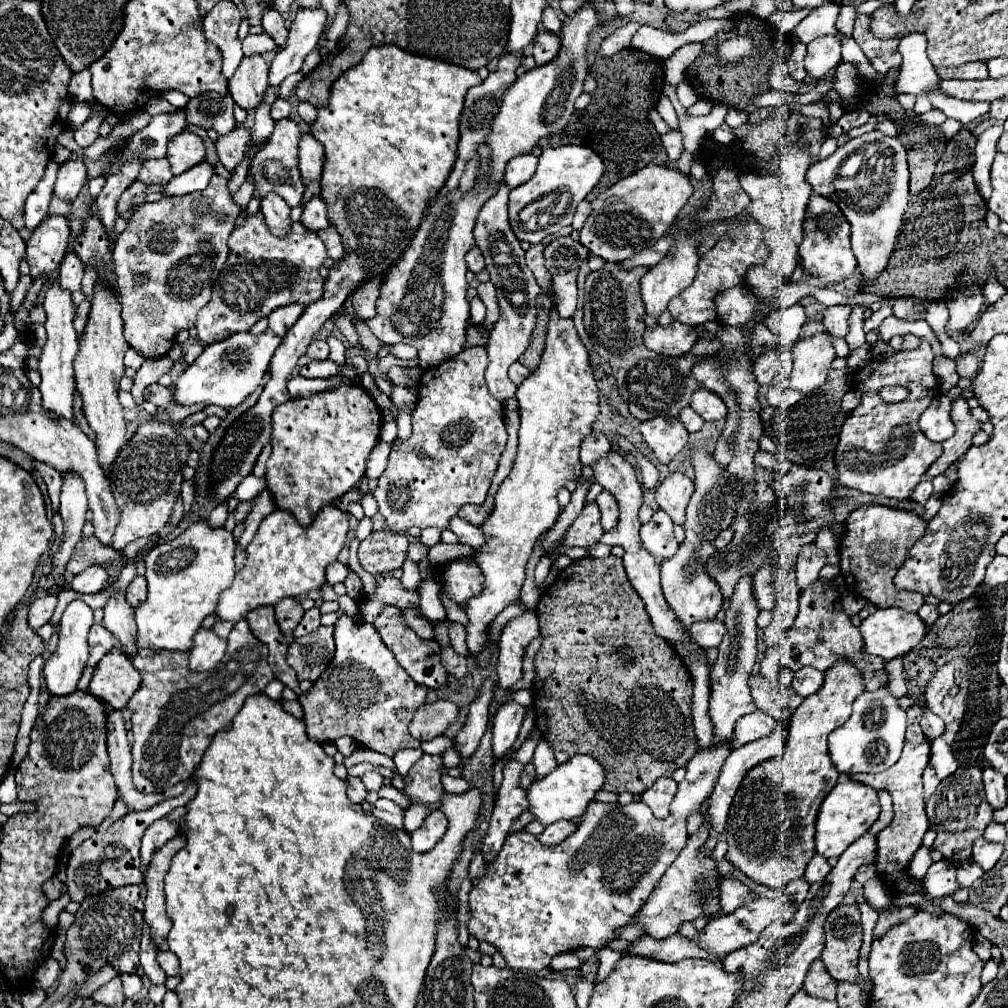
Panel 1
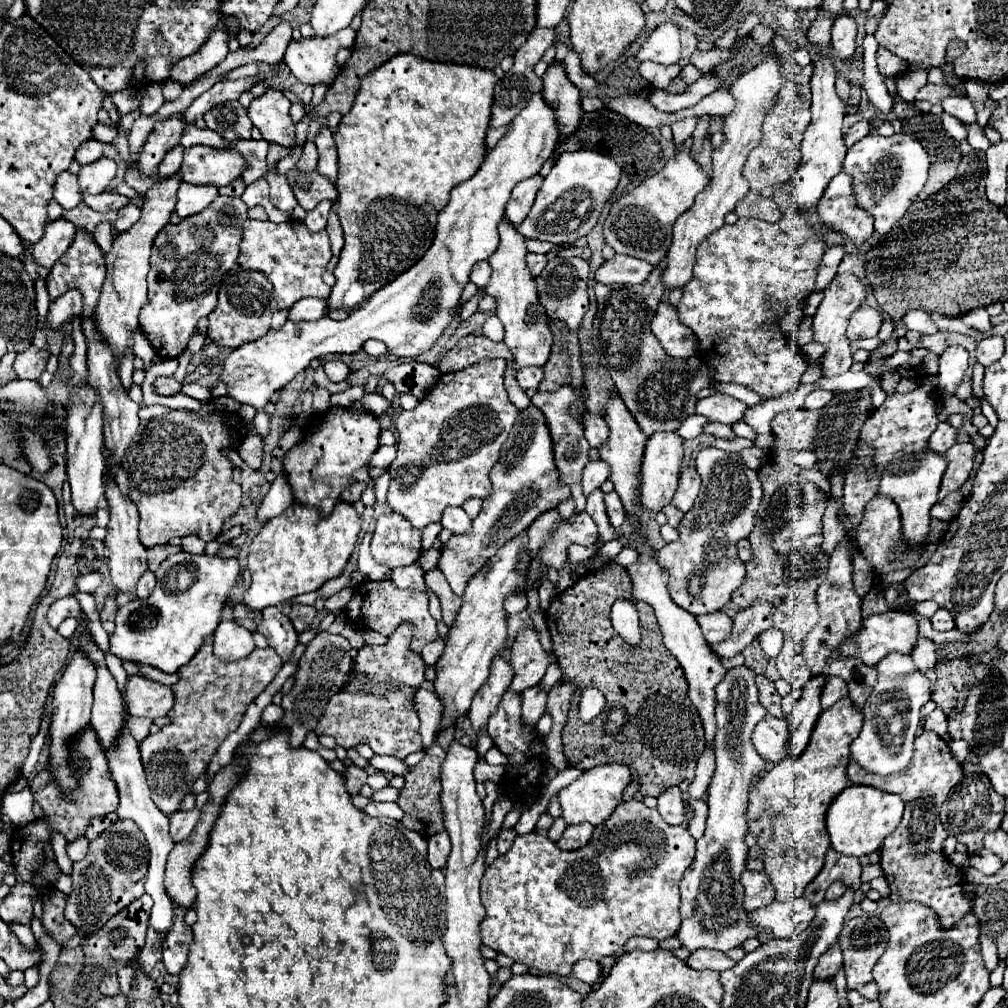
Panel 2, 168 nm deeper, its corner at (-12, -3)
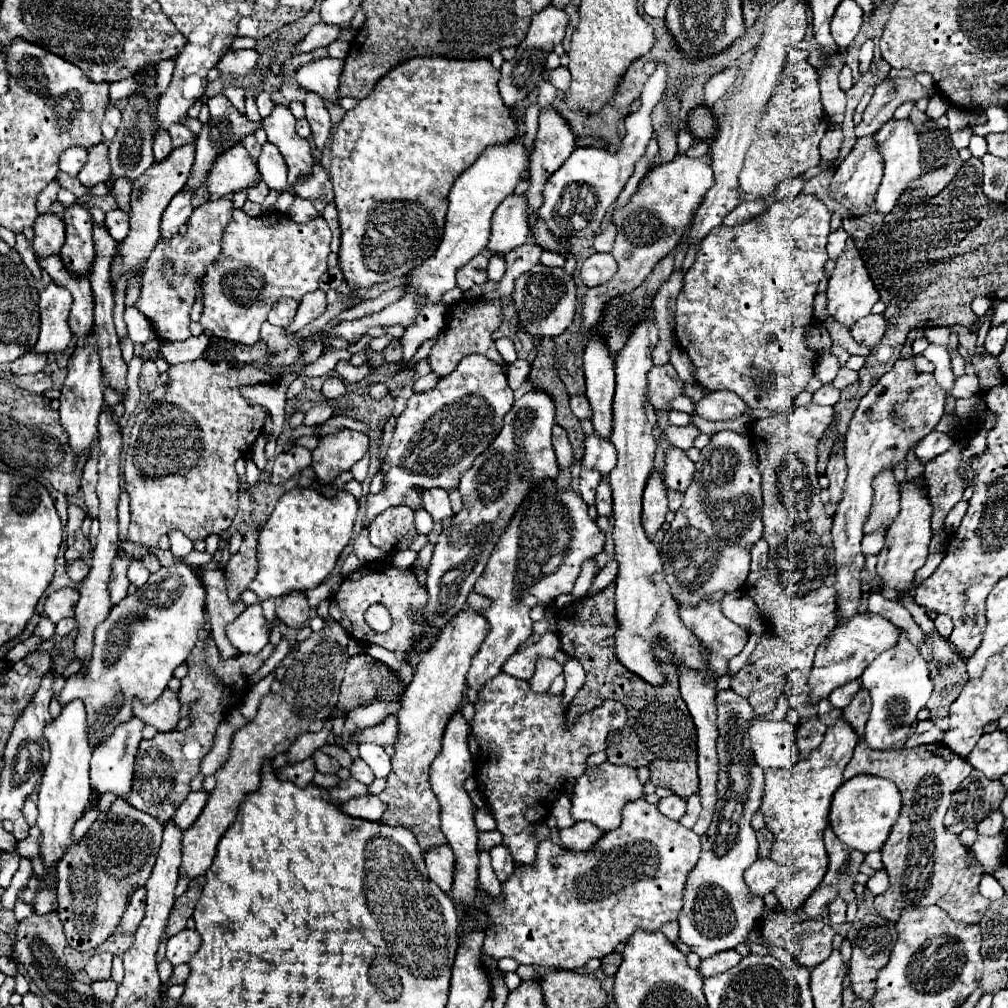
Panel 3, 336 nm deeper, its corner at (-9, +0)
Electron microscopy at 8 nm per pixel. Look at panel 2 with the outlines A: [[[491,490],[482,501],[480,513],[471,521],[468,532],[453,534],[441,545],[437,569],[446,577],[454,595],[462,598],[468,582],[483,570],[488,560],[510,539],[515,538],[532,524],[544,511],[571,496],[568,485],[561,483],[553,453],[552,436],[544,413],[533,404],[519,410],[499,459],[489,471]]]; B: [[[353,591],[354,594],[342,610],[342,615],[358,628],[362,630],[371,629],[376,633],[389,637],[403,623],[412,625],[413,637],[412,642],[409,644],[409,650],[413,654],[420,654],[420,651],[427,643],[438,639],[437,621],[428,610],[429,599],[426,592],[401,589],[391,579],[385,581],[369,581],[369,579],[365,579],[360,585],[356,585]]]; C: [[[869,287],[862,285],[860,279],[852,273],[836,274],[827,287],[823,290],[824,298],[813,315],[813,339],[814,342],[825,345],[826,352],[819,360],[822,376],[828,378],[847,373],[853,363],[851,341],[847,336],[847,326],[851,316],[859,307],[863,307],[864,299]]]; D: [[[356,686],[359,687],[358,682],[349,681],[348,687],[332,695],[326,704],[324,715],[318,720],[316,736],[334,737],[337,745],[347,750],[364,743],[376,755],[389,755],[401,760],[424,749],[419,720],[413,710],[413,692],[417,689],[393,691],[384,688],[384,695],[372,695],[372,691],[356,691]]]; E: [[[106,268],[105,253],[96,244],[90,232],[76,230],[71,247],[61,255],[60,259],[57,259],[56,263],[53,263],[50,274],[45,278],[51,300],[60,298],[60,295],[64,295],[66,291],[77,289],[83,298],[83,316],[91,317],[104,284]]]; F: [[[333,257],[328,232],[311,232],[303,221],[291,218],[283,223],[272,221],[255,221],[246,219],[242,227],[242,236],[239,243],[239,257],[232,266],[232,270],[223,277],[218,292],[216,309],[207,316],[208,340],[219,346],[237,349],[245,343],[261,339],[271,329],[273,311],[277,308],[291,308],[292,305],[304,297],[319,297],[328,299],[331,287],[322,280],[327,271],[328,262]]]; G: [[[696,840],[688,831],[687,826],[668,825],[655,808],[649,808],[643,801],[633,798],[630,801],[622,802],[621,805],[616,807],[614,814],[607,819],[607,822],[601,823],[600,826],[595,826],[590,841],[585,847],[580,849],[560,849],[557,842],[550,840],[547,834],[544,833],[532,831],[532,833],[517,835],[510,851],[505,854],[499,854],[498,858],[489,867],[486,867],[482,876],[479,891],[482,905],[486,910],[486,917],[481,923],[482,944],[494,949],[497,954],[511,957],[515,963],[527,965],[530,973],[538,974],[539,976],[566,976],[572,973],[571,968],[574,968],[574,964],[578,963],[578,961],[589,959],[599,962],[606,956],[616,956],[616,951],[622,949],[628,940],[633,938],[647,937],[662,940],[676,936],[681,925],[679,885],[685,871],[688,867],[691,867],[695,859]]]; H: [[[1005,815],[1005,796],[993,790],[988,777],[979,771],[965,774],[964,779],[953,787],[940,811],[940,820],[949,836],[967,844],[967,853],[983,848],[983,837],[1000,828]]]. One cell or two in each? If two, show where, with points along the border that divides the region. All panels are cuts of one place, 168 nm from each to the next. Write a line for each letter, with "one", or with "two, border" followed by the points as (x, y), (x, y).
A: one
B: one
C: one
D: one
E: one
F: one
G: one
H: one

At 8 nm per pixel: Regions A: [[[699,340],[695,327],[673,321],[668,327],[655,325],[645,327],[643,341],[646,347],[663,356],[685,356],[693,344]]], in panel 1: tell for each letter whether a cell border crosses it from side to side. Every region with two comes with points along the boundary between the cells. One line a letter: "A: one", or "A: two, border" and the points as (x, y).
A: one

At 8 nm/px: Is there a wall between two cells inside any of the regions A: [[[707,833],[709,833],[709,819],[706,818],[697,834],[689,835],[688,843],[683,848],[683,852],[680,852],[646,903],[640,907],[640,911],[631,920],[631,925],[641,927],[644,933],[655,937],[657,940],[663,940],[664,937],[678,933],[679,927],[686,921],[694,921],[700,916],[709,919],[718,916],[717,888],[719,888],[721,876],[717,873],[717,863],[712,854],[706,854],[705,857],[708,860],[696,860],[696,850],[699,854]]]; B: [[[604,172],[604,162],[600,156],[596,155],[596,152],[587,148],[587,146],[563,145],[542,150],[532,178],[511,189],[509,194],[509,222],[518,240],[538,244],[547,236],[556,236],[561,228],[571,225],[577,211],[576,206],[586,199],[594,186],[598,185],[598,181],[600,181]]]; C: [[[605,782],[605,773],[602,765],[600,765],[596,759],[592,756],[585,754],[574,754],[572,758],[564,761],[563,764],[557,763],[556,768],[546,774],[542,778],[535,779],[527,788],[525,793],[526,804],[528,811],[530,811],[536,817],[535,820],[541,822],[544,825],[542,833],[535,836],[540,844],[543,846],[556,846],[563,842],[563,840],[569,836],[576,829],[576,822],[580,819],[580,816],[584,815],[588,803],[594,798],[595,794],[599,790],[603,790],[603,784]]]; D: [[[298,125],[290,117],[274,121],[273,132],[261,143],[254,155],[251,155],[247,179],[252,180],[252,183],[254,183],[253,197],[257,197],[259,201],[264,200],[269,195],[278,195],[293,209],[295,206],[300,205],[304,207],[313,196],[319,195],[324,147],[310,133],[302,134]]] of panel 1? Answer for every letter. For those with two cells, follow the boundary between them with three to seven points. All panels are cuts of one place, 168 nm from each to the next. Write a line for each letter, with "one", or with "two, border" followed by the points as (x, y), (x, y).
A: one
B: one
C: two, border (575, 822), (572, 819), (562, 818), (544, 826)
D: two, border (302, 134), (298, 142), (297, 162), (297, 169), (304, 187), (300, 200), (301, 204)

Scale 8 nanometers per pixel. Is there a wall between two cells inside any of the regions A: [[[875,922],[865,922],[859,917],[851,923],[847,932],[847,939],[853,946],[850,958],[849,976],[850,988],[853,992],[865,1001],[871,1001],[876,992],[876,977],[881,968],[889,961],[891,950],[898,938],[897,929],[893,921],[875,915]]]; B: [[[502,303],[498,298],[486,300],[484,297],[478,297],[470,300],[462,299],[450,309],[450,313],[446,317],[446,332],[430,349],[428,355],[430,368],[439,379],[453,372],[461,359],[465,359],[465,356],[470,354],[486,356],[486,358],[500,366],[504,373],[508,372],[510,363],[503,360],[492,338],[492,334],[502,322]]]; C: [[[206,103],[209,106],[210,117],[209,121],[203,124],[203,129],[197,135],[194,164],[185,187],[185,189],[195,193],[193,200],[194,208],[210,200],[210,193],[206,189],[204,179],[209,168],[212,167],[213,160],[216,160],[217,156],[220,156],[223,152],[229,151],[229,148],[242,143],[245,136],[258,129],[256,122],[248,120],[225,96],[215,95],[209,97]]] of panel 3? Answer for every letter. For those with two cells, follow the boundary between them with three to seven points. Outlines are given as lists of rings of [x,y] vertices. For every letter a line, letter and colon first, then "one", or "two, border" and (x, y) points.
A: one
B: one
C: one

